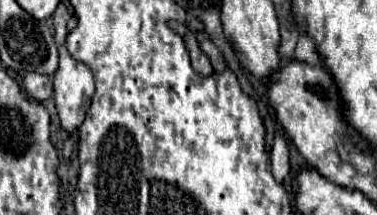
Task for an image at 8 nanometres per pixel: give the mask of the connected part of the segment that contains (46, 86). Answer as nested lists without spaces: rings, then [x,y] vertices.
[[[27,73],[23,79],[23,87],[25,87],[27,95],[35,101],[45,101],[45,99],[53,97],[53,83],[51,83],[51,77],[47,77],[47,75]]]

